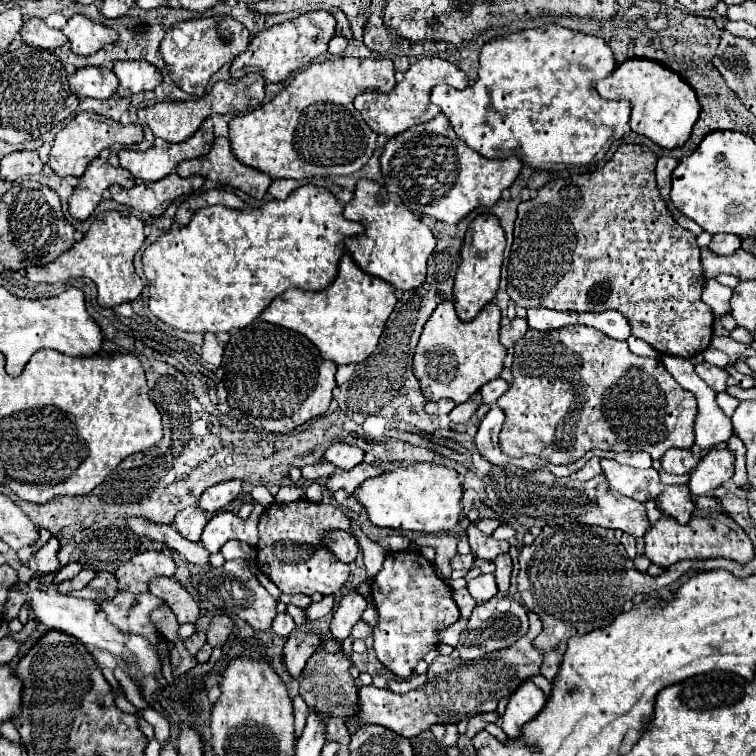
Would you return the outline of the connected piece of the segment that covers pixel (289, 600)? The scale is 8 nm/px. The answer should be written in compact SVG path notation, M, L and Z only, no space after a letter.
M281 593L279 601L283 601L285 605L295 605L299 609L307 609L311 605L311 597L305 597L305 595L285 595L285 593Z

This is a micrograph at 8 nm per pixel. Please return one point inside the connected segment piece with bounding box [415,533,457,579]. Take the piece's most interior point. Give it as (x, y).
(445, 546)

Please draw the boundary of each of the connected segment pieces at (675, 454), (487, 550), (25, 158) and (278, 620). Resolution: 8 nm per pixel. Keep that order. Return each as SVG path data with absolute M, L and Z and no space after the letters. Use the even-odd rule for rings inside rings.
M669 449L663 457L663 469L667 473L689 473L695 465L697 465L697 459L693 457L693 453L689 449Z
M471 523L467 527L467 535L469 535L469 543L471 543L471 549L473 549L473 555L477 559L483 559L483 561L493 561L497 555L507 553L509 547L511 547L507 541L497 541L491 535L481 533L475 527L475 523Z
M19 151L9 153L5 159L1 159L1 179L3 181L17 181L19 177L41 173L43 163L35 151Z
M279 613L279 615L275 617L275 621L273 621L273 631L275 631L277 635L289 637L289 635L293 633L293 629L295 629L295 623L293 623L293 619L291 619L289 613Z

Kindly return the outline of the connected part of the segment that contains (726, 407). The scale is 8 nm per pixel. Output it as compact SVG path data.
M719 393L717 395L717 405L725 411L725 415L733 415L733 411L737 409L737 405L739 405L739 401L737 399L733 399L729 393Z

